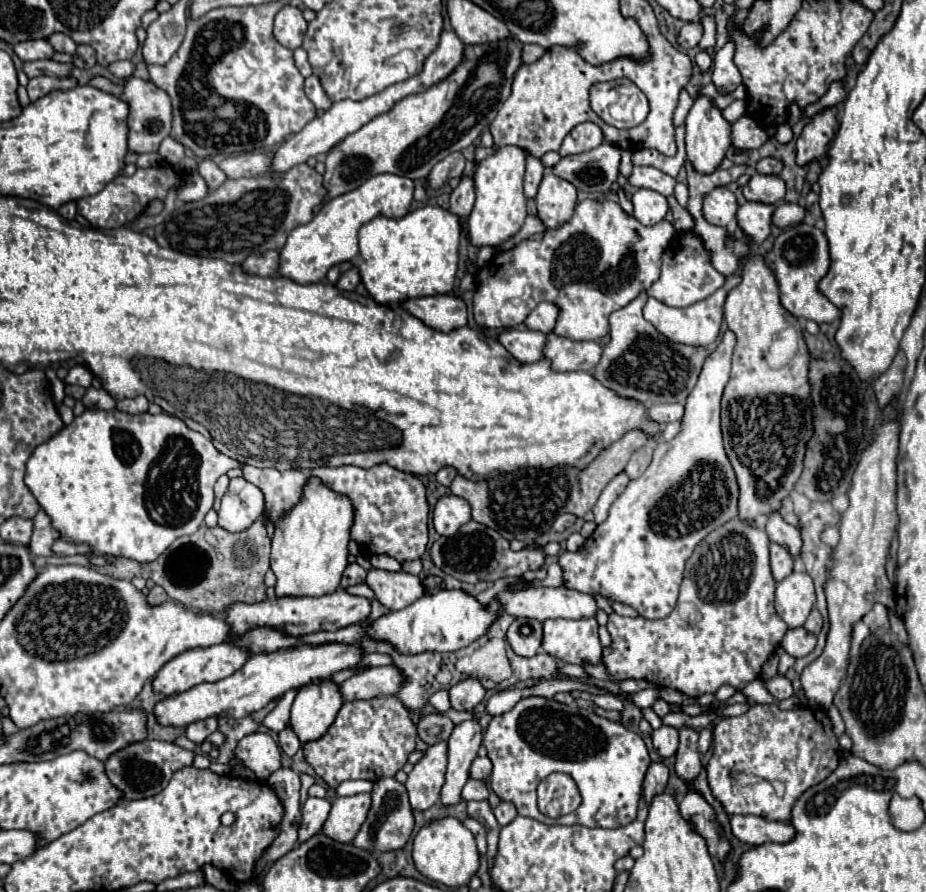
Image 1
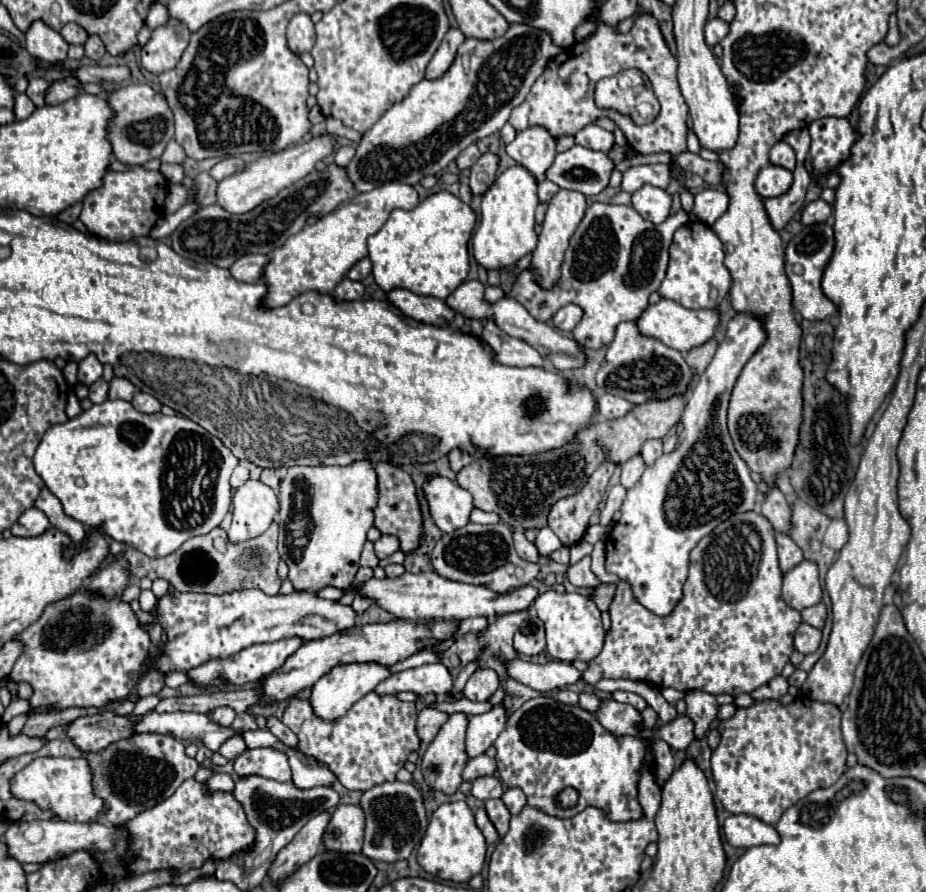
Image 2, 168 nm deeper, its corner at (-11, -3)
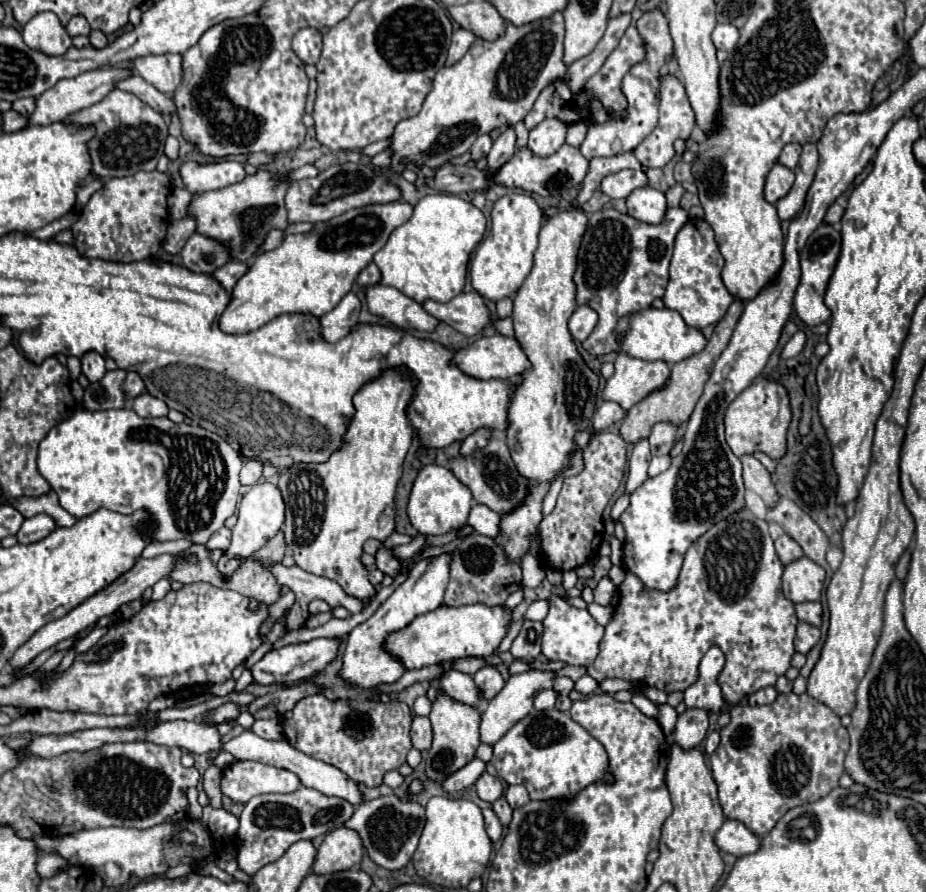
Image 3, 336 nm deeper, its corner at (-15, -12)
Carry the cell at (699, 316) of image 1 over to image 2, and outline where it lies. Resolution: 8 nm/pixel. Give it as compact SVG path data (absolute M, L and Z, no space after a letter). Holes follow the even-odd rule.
M664 298L658 304L648 306L642 312L642 316L638 318L638 328L644 336L654 336L654 338L662 340L666 346L680 350L682 354L712 340L718 324L720 324L720 312L716 308L712 308L712 310L688 310L688 308L680 306L678 302L664 300Z

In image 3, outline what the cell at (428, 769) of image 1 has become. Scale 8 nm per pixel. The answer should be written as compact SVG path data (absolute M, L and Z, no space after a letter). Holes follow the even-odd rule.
M438 689L438 695L432 703L432 711L428 715L434 731L432 749L428 751L428 757L426 757L426 775L430 781L440 783L450 773L464 767L476 755L476 749L480 745L480 715L482 713L476 707L460 703Z

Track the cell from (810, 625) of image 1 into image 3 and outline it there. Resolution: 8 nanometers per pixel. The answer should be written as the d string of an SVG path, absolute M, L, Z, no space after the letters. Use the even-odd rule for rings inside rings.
M808 601L808 603L796 603L796 615L800 621L806 621L814 627L820 627L822 623L822 605L820 601Z

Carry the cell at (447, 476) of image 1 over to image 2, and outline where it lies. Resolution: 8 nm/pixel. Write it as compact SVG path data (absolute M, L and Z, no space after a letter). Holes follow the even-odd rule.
M452 450L450 454L448 454L448 458L450 458L450 468L454 470L454 472L460 472L464 466L468 466L470 462L472 462L472 458L470 458L470 454L466 454L466 452L462 452L462 450Z

